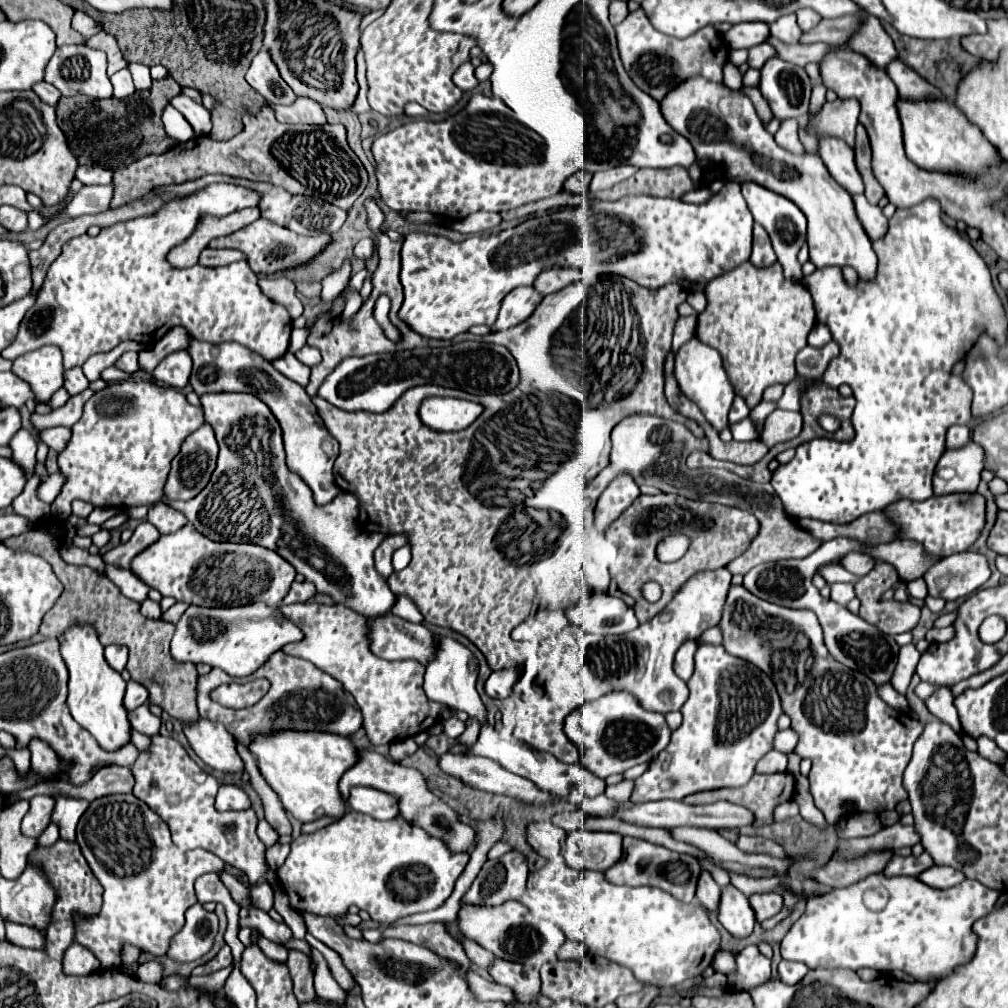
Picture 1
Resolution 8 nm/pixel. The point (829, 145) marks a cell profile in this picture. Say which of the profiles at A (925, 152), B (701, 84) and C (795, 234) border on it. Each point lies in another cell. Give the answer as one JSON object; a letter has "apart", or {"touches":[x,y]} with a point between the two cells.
{"A":"apart","B":{"touches":[832,175]},"C":"apart"}

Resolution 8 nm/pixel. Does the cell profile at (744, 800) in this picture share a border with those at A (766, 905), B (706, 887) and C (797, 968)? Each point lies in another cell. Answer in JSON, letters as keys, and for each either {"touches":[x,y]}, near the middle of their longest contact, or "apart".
{"A":"apart","B":"apart","C":"apart"}

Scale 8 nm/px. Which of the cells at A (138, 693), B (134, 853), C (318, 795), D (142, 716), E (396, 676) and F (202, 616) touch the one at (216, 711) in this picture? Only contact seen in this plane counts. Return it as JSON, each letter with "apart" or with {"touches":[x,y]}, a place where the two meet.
{"A":"apart","B":"apart","C":{"touches":[298,730]},"D":"apart","E":{"touches":[331,677]},"F":{"touches":[228,673]}}

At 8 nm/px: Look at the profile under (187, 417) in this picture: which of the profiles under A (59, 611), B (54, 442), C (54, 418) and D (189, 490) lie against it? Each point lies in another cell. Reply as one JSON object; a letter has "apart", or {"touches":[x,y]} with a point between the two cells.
{"A":{"touches":[56,518]},"B":{"touches":[68,441]},"C":{"touches":[82,409]},"D":{"touches":[176,455]}}

